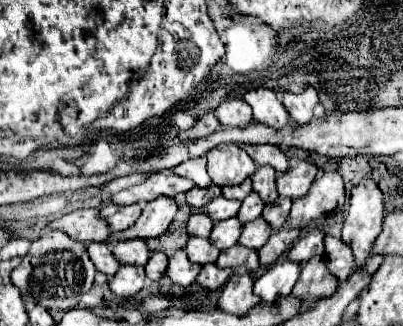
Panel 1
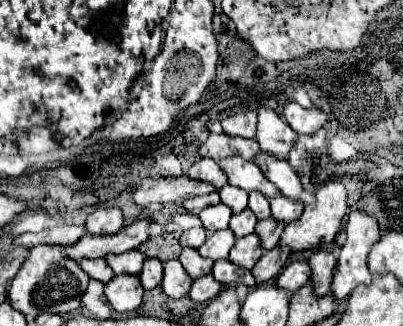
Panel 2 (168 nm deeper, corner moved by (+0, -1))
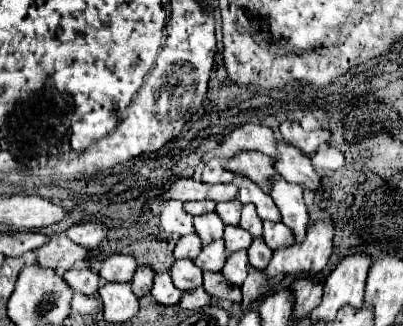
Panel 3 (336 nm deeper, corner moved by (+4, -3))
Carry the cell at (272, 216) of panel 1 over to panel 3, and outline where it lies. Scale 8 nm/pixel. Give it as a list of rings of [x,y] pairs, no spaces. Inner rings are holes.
[[[261,238],[253,240],[253,244],[249,246],[249,262],[257,270],[265,270],[269,260],[271,260],[271,256],[273,256],[273,252],[267,248],[267,244]]]

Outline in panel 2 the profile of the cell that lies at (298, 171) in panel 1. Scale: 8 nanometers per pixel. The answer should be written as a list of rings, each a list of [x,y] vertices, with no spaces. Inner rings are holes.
[[[277,194],[271,198],[271,212],[273,212],[273,218],[279,220],[279,222],[293,222],[301,216],[303,212],[303,200],[287,200],[287,196],[283,194]]]

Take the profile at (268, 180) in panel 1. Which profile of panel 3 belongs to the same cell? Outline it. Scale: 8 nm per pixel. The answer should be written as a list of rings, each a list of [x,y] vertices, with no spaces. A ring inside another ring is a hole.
[[[243,204],[243,212],[241,212],[241,228],[245,228],[253,238],[261,238],[263,234],[263,222],[261,218],[255,214],[255,206],[247,206]]]

